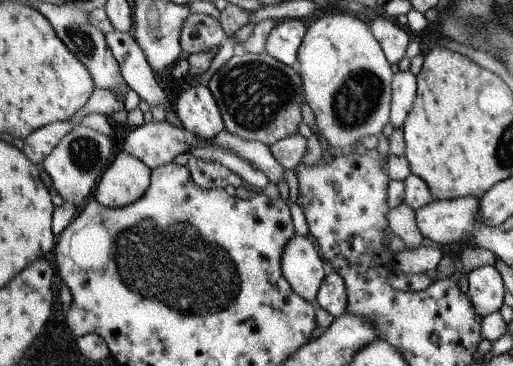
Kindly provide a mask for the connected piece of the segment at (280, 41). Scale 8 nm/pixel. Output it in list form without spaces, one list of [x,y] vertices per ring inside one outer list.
[[[299,19],[278,21],[269,31],[265,41],[265,53],[277,62],[292,66],[297,60],[297,49],[304,37],[306,26]]]

